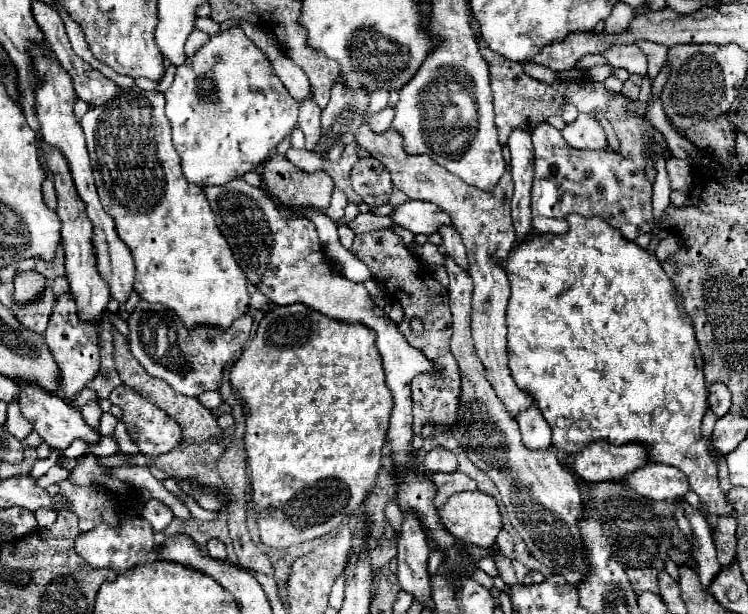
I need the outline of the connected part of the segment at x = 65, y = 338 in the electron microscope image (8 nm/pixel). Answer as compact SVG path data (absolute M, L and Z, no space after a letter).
M65 292L55 300L51 320L49 320L49 326L43 336L45 336L45 342L59 366L59 380L57 382L59 382L59 394L63 400L73 402L77 398L77 394L81 392L81 388L91 384L93 378L97 376L99 366L101 366L99 332L101 332L101 328L97 322L83 322L79 318L75 298L71 292Z

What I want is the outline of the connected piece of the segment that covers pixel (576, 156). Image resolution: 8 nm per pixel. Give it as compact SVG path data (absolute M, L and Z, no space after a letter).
M541 122L539 126L535 126L531 130L531 136L533 136L533 146L535 146L535 178L533 178L533 192L531 192L531 210L533 210L533 228L539 232L539 234L565 234L565 230L569 230L567 222L565 222L565 216L567 214L581 214L585 218L591 218L591 216L599 216L599 218L605 218L605 222L617 230L621 230L625 234L625 238L629 240L635 240L639 234L643 232L651 232L653 228L653 214L651 214L651 184L645 182L645 174L639 172L631 160L623 158L621 154L617 152L611 152L611 150L577 150L573 146L569 146L563 138L561 138L561 132L555 130L551 124L547 122Z

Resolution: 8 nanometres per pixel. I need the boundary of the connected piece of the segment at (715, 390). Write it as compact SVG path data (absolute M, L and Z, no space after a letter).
M723 382L709 384L709 406L717 418L725 416L731 406L731 392Z

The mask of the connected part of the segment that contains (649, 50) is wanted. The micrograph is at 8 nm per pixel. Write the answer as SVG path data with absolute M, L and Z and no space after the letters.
M639 40L637 46L639 46L639 48L647 54L647 58L649 58L649 72L651 72L653 76L657 76L659 70L663 68L665 60L667 60L667 48L661 46L661 44L653 44L653 42L649 42L649 40Z

